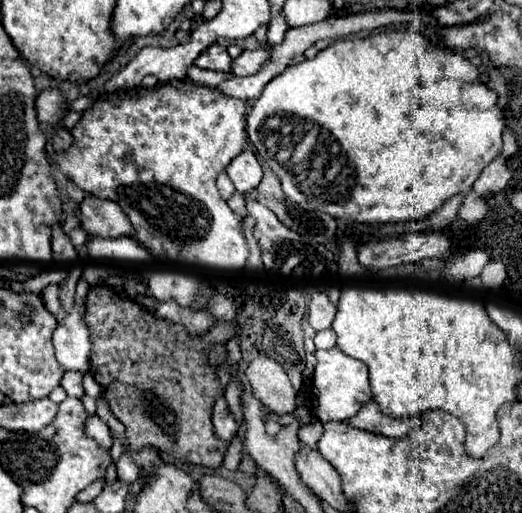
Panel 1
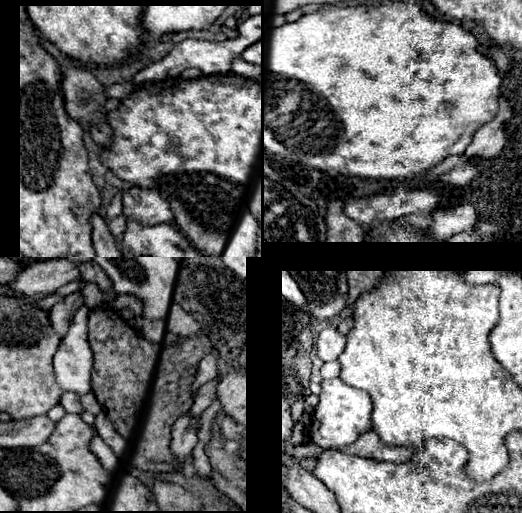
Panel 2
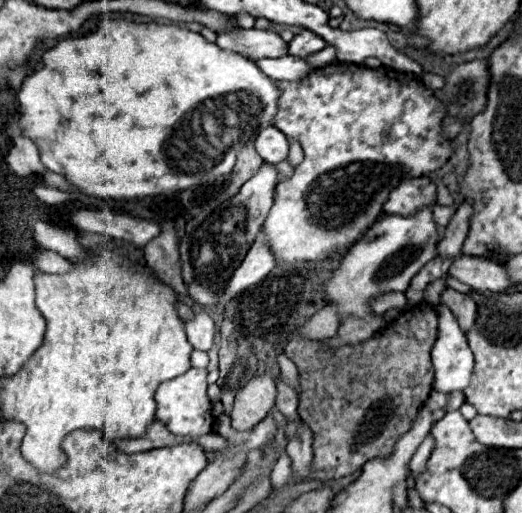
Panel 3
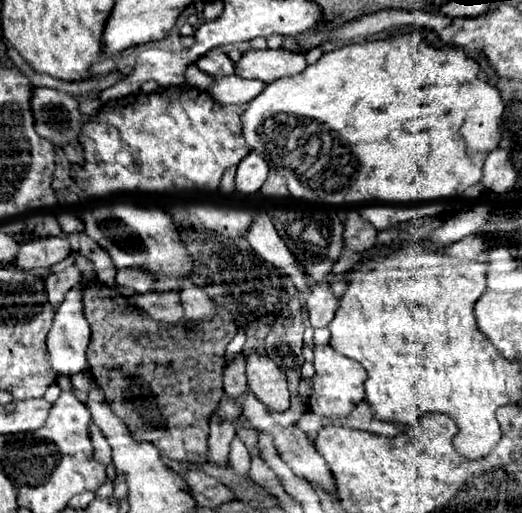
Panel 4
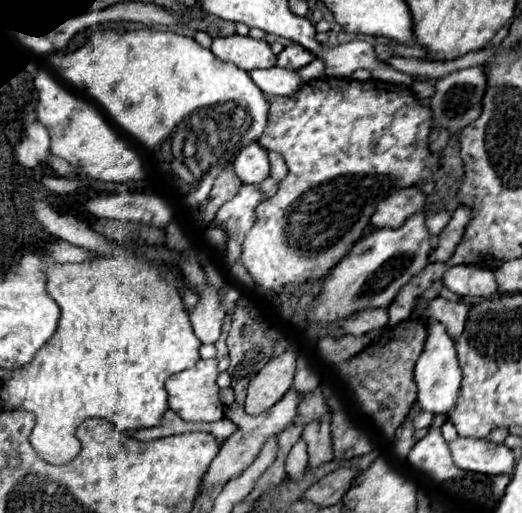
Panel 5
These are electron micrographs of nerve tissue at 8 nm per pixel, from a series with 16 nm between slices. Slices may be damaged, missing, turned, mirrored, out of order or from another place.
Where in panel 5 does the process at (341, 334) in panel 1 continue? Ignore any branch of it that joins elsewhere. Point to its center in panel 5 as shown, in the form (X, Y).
(122, 331)

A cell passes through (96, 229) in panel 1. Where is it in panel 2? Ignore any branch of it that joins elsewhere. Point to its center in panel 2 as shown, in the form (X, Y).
(138, 204)

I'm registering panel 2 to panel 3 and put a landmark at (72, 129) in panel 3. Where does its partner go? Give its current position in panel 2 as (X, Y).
(441, 112)

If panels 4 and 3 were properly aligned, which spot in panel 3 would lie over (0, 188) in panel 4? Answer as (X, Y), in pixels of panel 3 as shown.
(521, 170)

